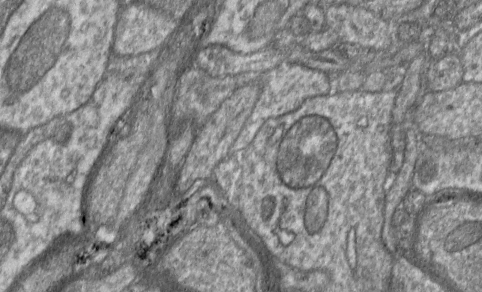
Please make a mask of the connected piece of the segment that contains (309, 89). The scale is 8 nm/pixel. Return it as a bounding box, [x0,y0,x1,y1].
[232,62,333,153]

